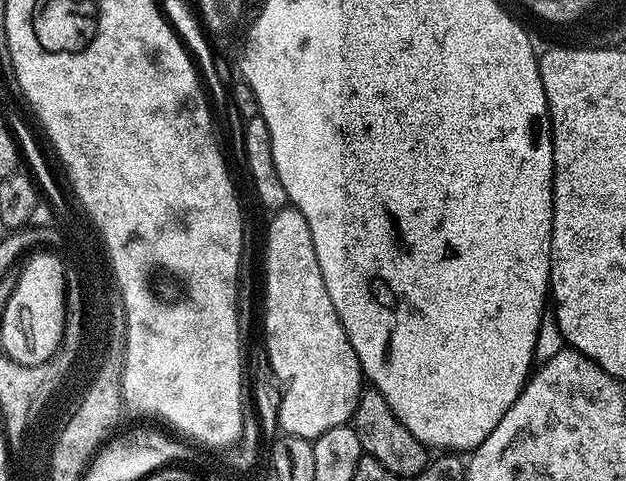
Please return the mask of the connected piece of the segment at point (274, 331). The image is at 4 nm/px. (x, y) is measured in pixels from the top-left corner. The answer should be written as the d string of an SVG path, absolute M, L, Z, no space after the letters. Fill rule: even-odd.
M289 204L283 210L277 210L272 214L272 236L262 239L264 246L264 339L262 345L268 351L269 364L276 370L280 378L283 394L281 396L279 412L279 429L286 434L302 436L315 440L322 436L322 432L330 432L330 428L349 425L352 421L352 414L362 393L362 371L358 364L358 356L354 356L354 348L338 320L338 312L334 312L334 303L330 300L330 292L326 292L326 280L322 280L322 268L318 268L318 256L314 256L314 240L310 240L310 228L306 225L306 216L298 212L296 207Z

